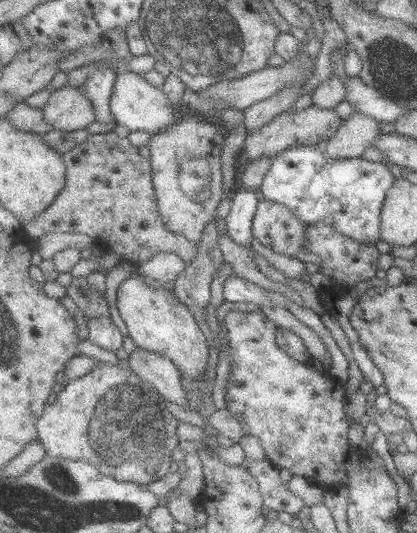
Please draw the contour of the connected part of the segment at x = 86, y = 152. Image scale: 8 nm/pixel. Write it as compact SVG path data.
M115 132L90 134L84 142L77 144L73 151L64 155L67 168L66 186L44 213L41 213L32 222L26 223L27 234L36 240L55 232L92 235L96 237L98 245L105 245L109 253L117 253L122 260L129 261L137 268L149 263L157 255L167 252L179 255L185 261L186 266L192 266L193 262L199 258L200 243L197 245L185 234L174 232L168 227L156 198L150 158L141 157L141 163L133 163L133 165L129 165L129 163L109 165L110 133Z

